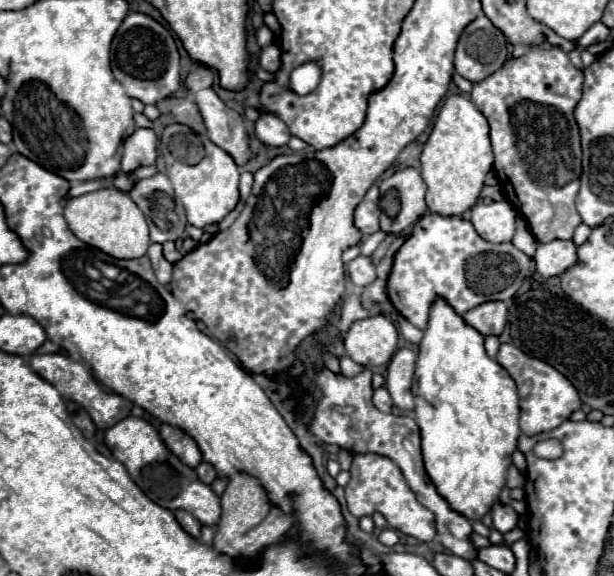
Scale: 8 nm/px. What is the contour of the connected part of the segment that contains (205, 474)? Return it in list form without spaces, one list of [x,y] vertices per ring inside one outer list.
[[[202,461],[202,463],[196,467],[196,473],[198,473],[200,481],[204,481],[204,483],[212,483],[212,481],[218,477],[216,469],[214,469],[210,463],[206,463],[206,461]]]

